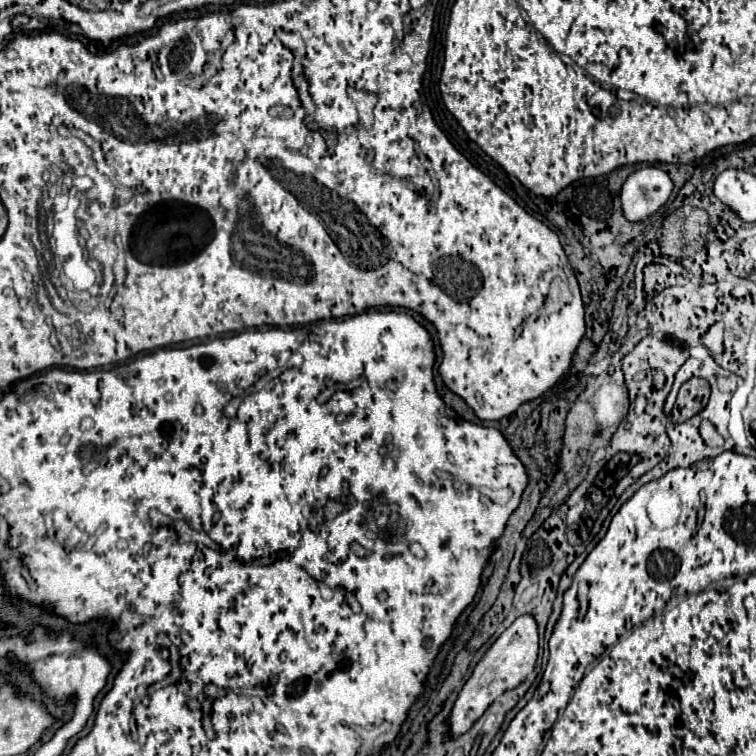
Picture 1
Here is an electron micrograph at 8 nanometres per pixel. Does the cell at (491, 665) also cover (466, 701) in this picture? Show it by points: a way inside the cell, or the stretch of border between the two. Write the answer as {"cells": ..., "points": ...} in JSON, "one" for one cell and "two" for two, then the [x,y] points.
{"cells":"one","points":[[476,681]]}

